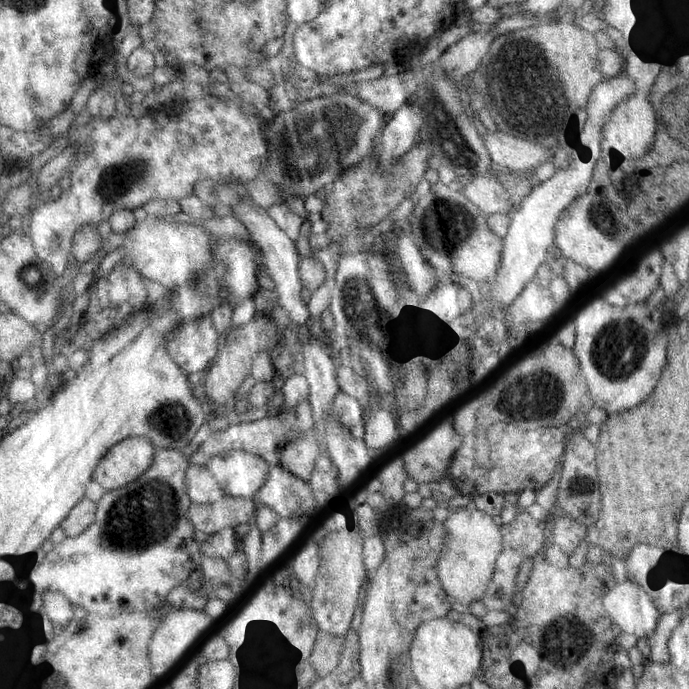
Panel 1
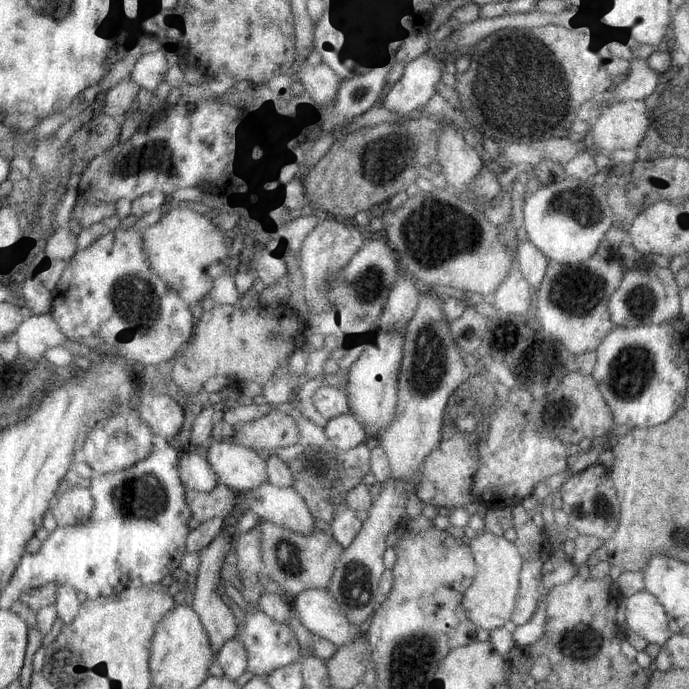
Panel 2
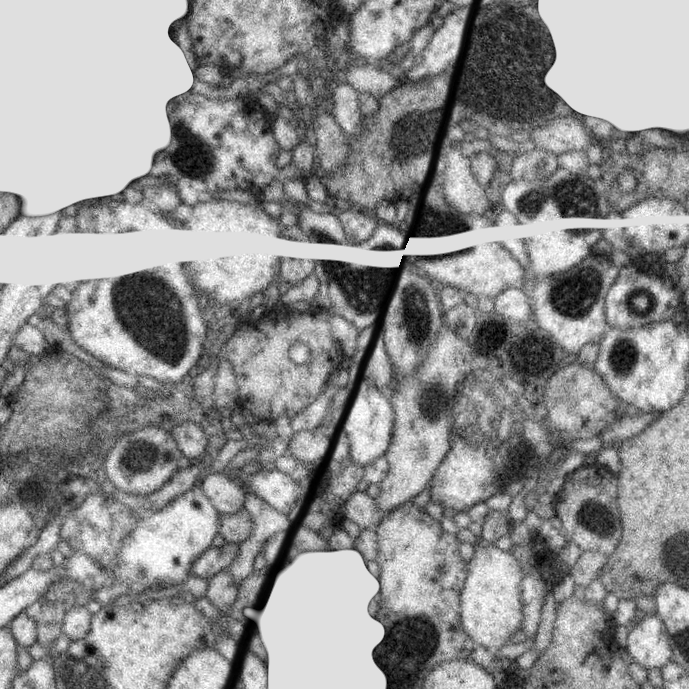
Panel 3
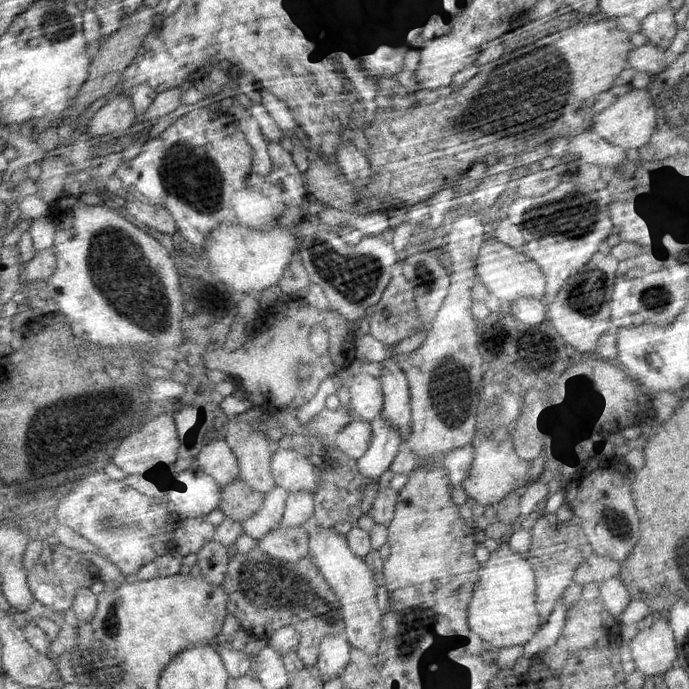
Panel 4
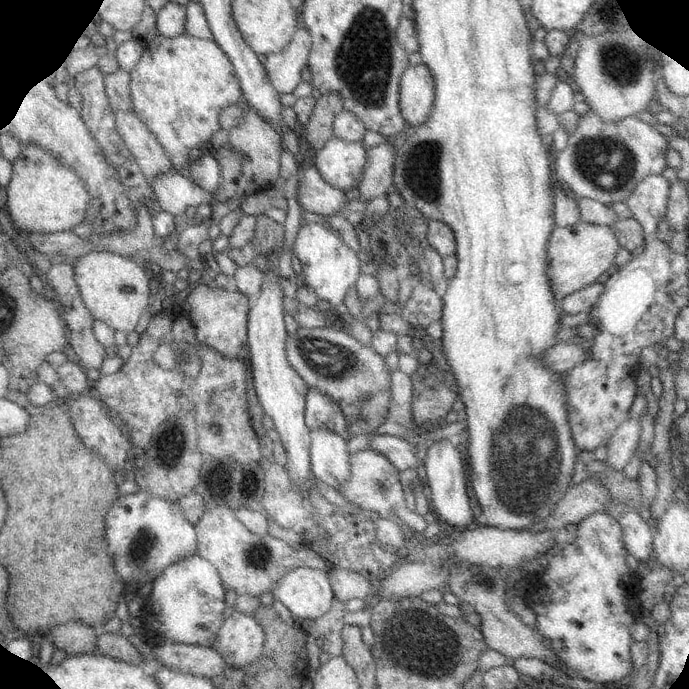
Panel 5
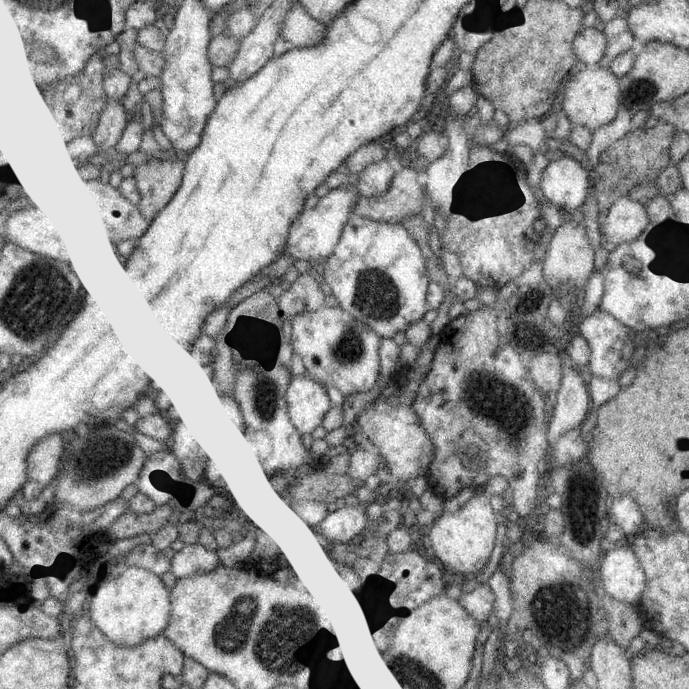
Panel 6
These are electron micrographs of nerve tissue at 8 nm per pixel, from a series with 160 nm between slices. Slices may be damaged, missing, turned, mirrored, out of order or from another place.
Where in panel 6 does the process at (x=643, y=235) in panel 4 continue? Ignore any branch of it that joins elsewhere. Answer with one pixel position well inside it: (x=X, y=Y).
(x=626, y=219)

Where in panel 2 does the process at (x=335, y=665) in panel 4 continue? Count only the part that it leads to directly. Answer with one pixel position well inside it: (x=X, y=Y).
(x=316, y=610)

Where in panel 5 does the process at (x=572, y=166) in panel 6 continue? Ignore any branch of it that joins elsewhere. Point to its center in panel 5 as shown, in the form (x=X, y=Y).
(x=307, y=592)

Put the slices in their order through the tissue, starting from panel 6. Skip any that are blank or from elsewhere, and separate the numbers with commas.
6, 5, 1, 2, 3, 4

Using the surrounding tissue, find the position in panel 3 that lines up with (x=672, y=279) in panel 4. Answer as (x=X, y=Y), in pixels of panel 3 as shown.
(x=672, y=281)

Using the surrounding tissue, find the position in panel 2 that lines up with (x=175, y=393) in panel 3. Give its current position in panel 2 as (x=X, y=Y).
(x=155, y=374)

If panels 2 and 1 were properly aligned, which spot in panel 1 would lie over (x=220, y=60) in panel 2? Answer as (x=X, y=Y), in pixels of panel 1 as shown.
(x=205, y=67)

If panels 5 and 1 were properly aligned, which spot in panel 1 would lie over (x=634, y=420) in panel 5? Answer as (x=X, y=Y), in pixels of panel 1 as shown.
(x=201, y=77)

